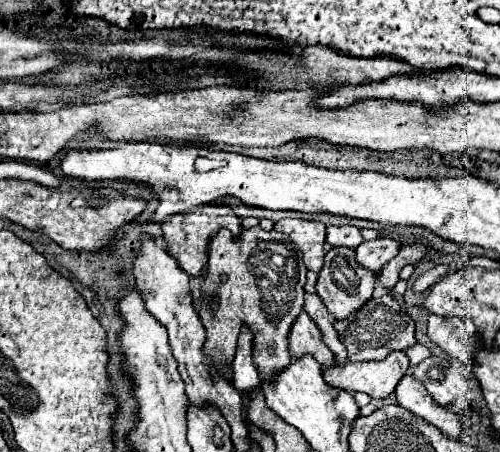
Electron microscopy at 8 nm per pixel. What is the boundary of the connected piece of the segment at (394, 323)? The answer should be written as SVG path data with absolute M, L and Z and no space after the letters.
M390 295L372 299L364 309L352 313L348 319L336 321L334 327L348 349L348 361L380 361L386 359L392 351L406 351L408 347L416 345L414 321L402 311L402 305Z

